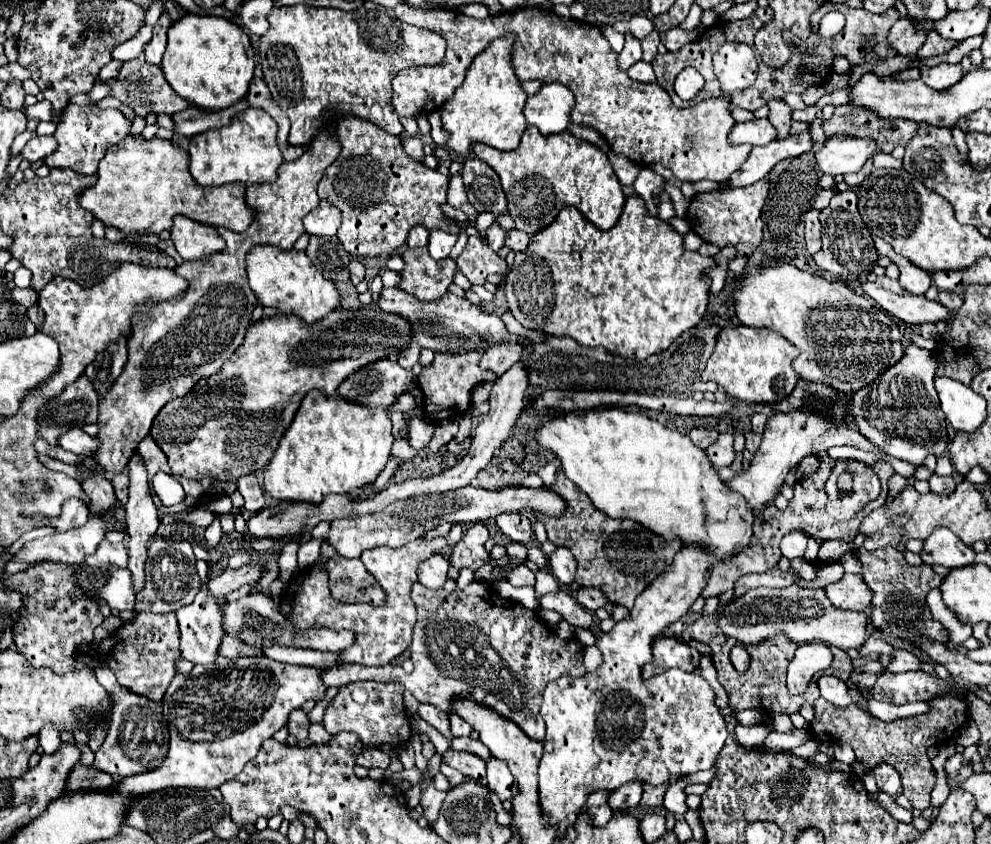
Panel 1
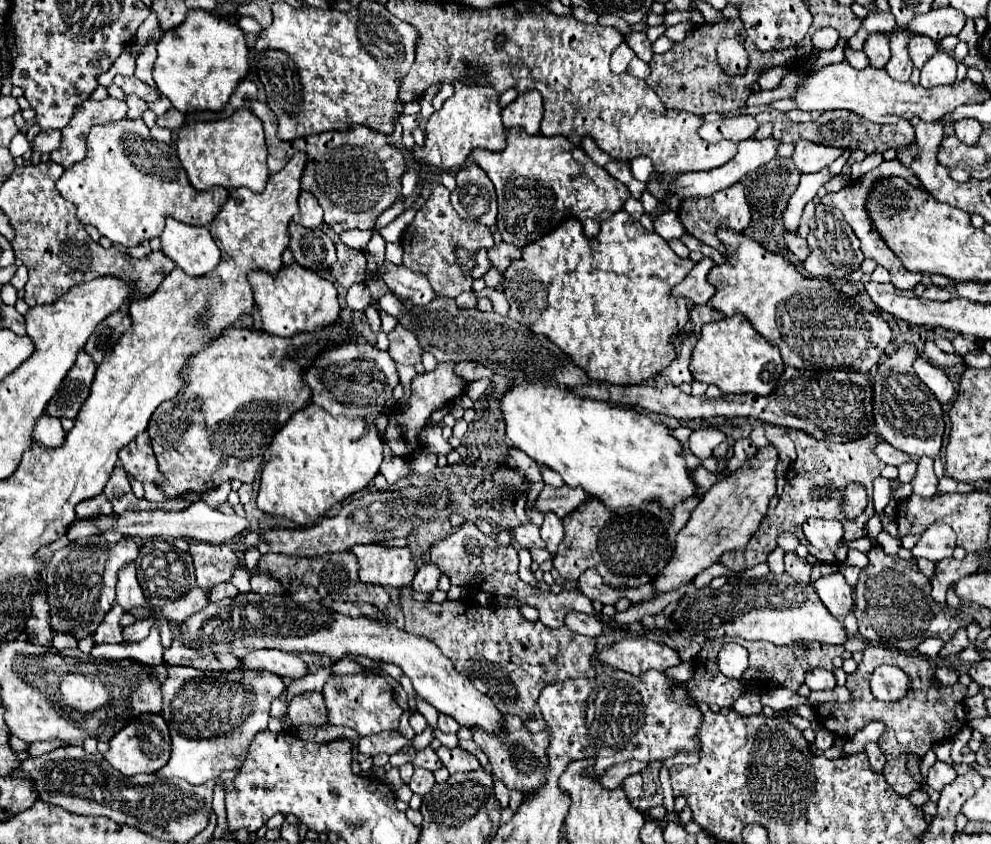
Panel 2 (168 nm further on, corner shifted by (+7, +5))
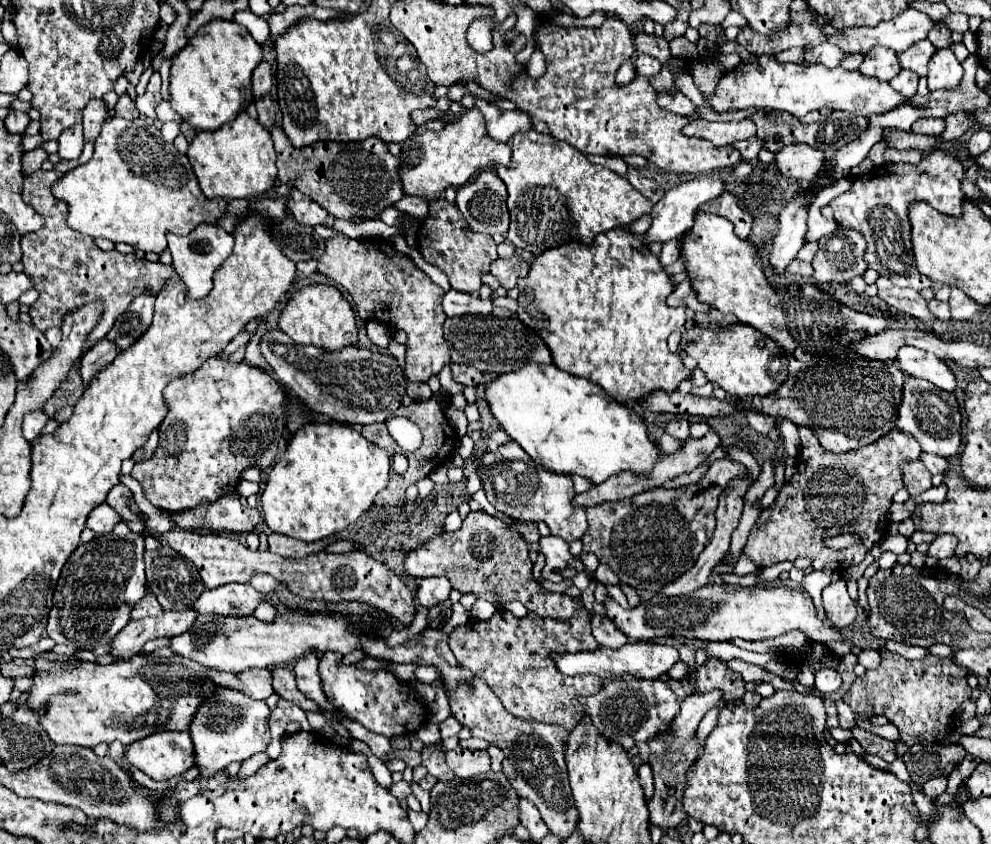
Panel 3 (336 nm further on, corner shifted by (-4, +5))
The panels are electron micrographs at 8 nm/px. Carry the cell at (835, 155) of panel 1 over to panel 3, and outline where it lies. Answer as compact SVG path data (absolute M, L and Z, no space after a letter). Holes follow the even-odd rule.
M783 146L775 154L773 164L787 178L809 180L819 174L823 160L825 160L825 154L811 146Z

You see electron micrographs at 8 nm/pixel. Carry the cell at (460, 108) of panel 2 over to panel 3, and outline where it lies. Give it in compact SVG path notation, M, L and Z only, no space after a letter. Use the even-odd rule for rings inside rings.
M477 108L467 110L459 120L453 120L441 132L419 130L401 144L399 152L399 176L403 194L421 196L427 202L441 198L443 190L465 186L473 176L487 168L507 166L511 160L511 148L487 138L485 122Z

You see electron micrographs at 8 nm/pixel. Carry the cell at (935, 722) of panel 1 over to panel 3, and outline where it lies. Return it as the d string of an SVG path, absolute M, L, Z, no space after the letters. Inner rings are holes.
M881 652L883 662L877 670L867 670L863 678L857 678L853 686L843 696L845 704L851 706L855 714L867 718L883 714L901 732L901 744L897 744L897 756L901 758L909 746L919 740L941 740L947 732L955 730L955 710L961 702L971 696L967 684L967 668L955 664L953 658L935 658L927 654L921 660L907 660L899 654Z

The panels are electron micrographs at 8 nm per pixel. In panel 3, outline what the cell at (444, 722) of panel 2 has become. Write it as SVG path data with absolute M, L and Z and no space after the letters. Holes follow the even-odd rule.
M449 716L447 720L443 720L441 724L439 724L439 732L441 732L441 738L445 740L445 738L449 738L449 736L457 736L457 732L461 730L463 726L453 718L453 716Z

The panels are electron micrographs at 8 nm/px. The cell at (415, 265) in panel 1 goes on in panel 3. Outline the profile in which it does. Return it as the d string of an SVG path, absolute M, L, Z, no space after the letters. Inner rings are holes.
M439 198L429 206L431 218L427 218L419 230L417 230L417 246L423 254L423 258L443 270L449 276L449 282L453 290L461 292L475 292L481 288L481 276L489 272L491 262L497 260L497 244L491 236L477 234L477 232L465 232L467 226L463 214L457 206L451 206L445 202L445 198Z

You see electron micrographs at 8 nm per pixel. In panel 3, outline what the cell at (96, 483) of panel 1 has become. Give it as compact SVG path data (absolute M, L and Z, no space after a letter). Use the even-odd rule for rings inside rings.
M105 504L97 506L97 510L93 510L87 518L87 526L95 534L109 534L115 528L115 524L119 524L119 522L121 522L119 514L115 510L109 510L109 506L105 506Z

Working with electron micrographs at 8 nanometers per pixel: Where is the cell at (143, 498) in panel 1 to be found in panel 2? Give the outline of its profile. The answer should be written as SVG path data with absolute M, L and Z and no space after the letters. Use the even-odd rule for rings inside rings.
M128 562L118 570L118 584L116 584L116 604L124 608L124 612L130 612L136 606L142 606L146 602L142 588L136 580L136 564Z

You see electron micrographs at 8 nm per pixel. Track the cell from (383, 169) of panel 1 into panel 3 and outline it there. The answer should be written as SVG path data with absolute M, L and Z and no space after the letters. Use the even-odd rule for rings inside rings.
M273 126L271 136L277 152L279 180L285 184L293 184L335 218L353 220L353 216L375 216L403 198L401 182L397 182L397 156L389 154L385 142L377 142L375 138L359 144L319 142L313 148L297 150L291 146L279 126Z

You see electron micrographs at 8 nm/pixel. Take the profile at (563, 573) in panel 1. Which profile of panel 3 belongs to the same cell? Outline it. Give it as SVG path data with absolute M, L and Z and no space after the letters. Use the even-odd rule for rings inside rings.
M513 440L499 446L497 452L483 452L477 460L477 476L483 482L487 500L495 506L497 512L519 522L545 522L553 536L563 538L565 542L581 540L587 530L585 508L575 508L573 498L573 480L571 476L555 474L537 466L529 454Z

